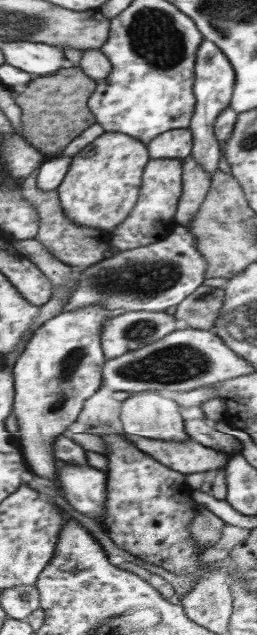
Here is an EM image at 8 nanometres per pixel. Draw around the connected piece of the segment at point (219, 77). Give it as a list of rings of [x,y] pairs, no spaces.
[[[201,39],[195,54],[193,73],[194,112],[187,127],[191,130],[192,137],[190,155],[204,168],[204,173],[212,177],[218,171],[216,165],[220,153],[214,134],[214,123],[220,117],[220,113],[230,105],[231,93],[235,86],[235,71],[232,70],[226,55],[220,53],[220,49],[214,43]]]

